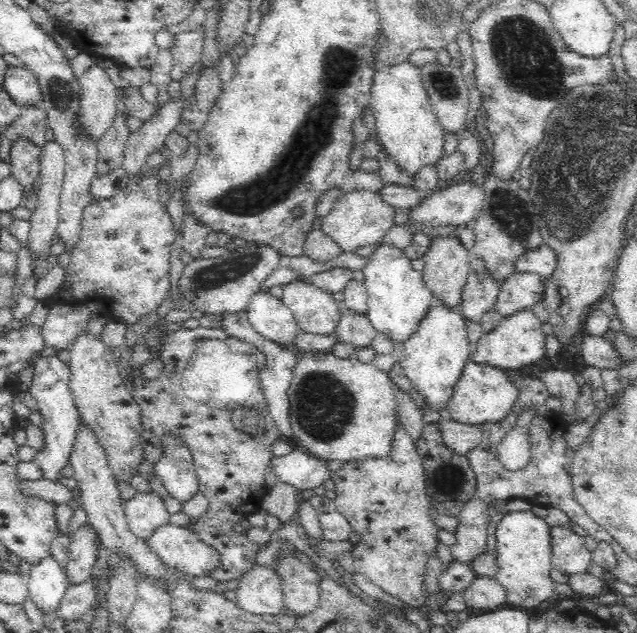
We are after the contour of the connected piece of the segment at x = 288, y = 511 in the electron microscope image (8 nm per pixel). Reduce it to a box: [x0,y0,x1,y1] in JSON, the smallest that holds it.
[261,479,300,522]

